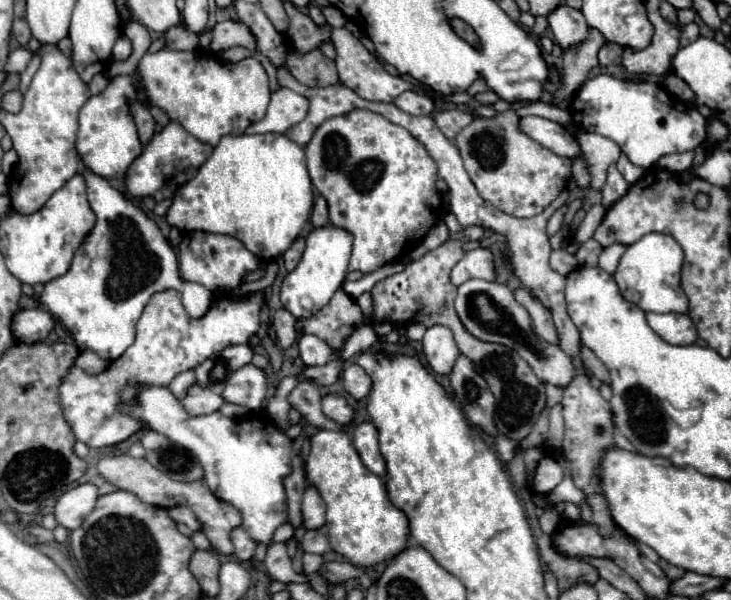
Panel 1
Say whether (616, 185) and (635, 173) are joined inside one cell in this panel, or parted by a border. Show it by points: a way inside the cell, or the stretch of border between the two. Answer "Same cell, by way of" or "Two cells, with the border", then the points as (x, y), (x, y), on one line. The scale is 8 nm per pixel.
Two cells, with the border (616, 164), (617, 169), (621, 172), (621, 175), (630, 184), (632, 184)

